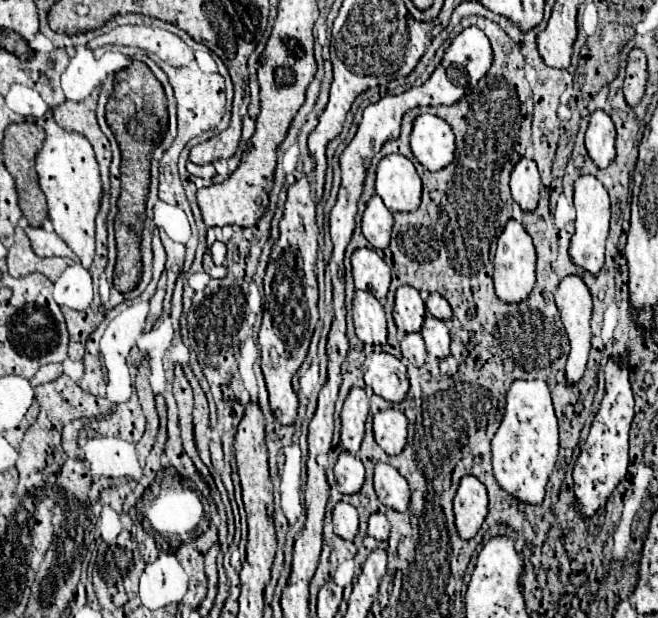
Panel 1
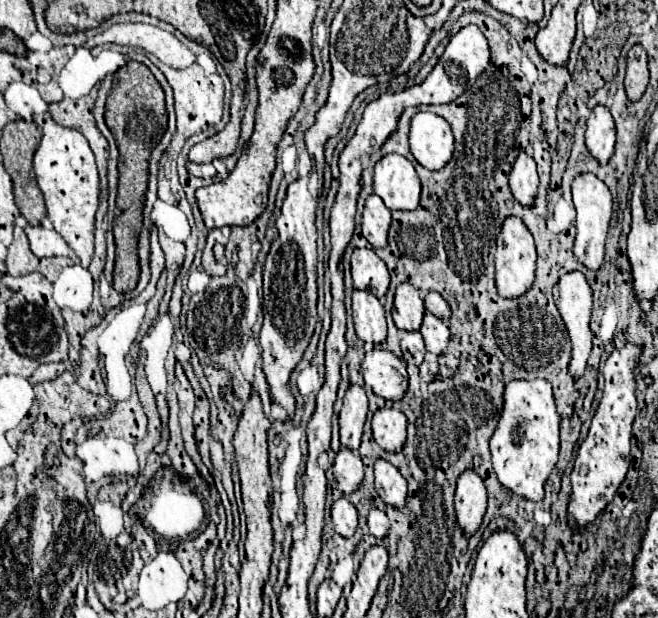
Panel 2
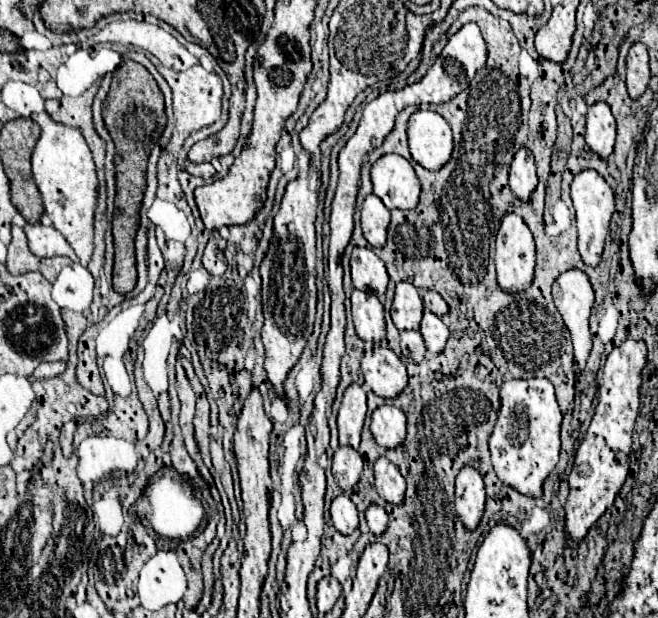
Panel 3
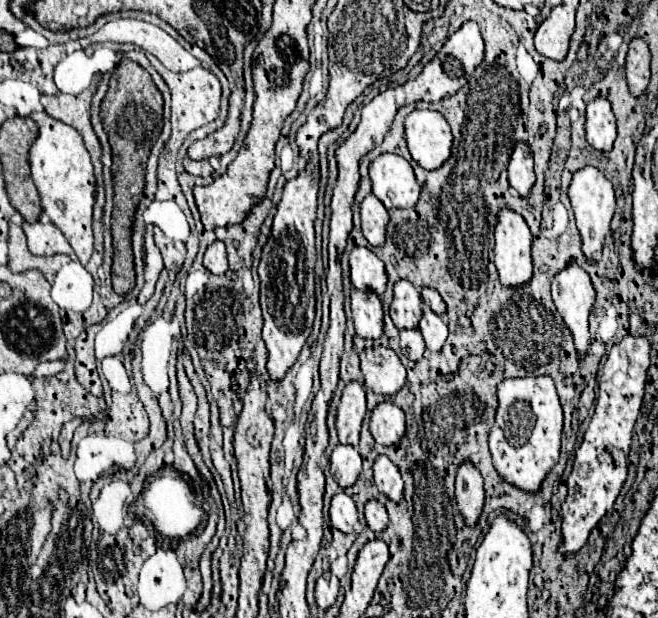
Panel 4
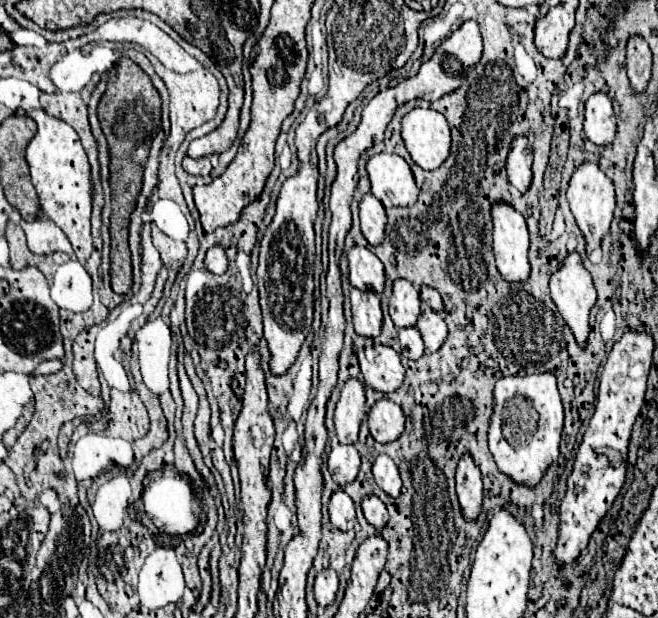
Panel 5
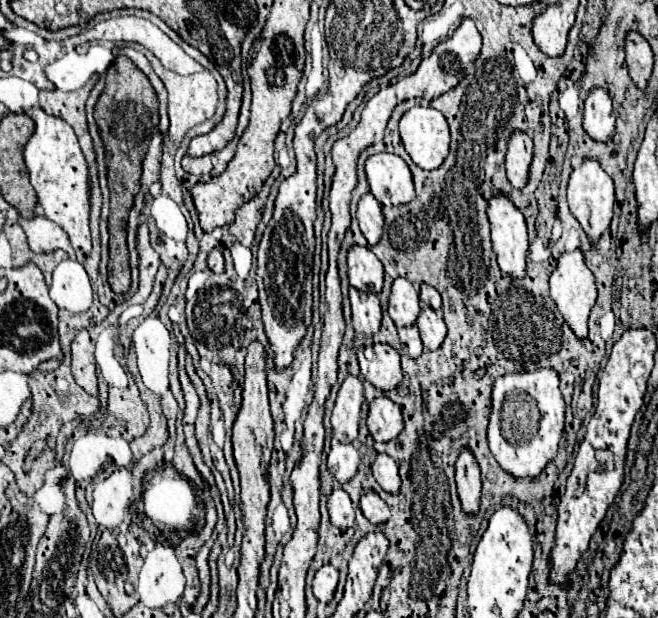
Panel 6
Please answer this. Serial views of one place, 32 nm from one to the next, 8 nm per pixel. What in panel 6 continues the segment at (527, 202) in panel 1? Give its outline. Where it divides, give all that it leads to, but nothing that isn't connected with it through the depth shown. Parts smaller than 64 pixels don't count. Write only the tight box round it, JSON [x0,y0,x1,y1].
[506,132,532,190]

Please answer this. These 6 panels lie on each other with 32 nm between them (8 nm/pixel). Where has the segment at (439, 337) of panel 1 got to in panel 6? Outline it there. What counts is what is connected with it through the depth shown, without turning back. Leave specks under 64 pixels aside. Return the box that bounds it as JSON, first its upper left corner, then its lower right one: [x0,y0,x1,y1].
[416,306,446,350]

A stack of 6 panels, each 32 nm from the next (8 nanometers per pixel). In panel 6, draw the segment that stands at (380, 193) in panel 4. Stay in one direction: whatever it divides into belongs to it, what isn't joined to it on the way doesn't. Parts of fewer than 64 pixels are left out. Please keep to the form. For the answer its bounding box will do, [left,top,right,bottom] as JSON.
[366,154,416,206]

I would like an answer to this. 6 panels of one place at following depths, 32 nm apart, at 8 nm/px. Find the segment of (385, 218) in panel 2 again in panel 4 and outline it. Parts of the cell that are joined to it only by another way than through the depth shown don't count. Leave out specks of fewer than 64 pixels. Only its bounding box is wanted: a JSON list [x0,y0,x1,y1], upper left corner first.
[360,194,390,246]

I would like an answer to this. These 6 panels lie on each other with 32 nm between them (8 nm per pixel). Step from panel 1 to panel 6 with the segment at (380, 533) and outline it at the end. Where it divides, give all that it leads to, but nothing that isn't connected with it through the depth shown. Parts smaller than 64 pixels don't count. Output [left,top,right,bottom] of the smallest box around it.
[360,490,390,524]

